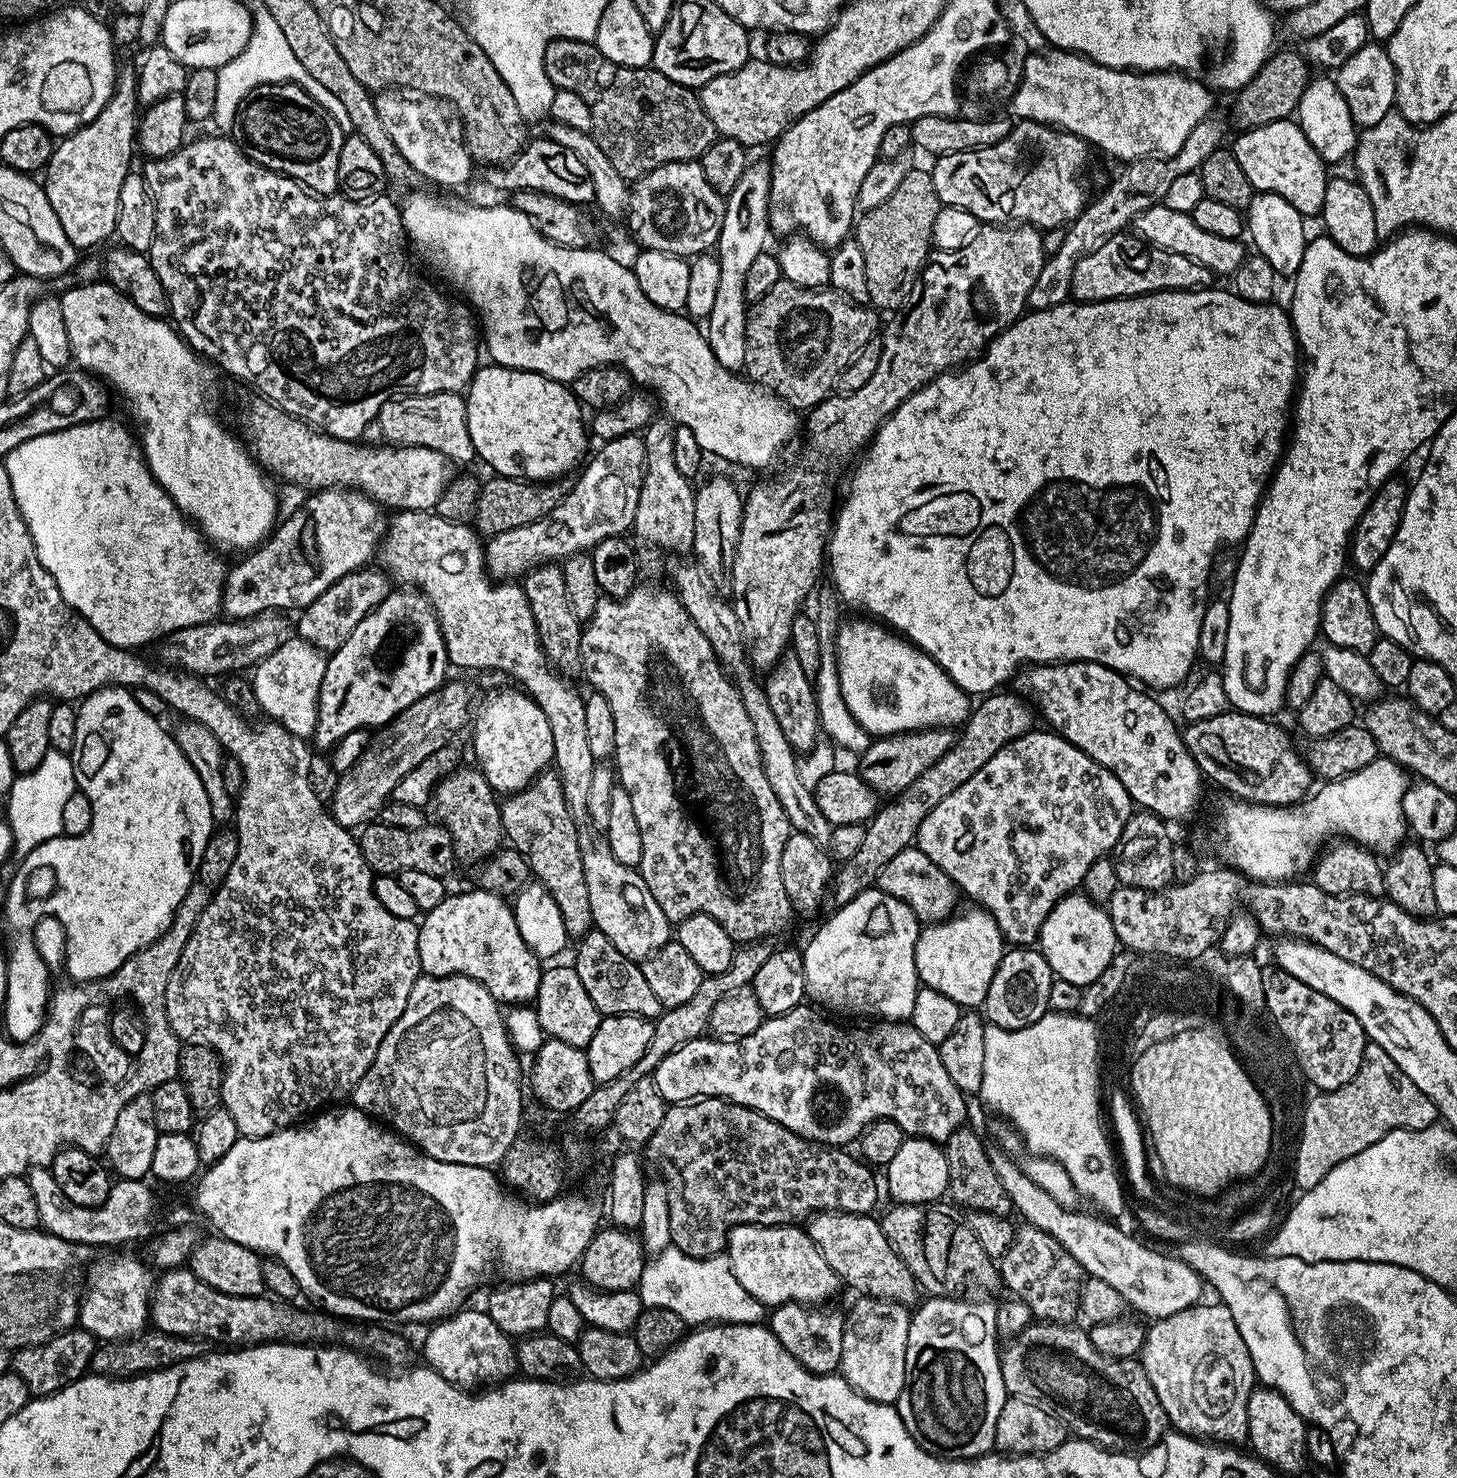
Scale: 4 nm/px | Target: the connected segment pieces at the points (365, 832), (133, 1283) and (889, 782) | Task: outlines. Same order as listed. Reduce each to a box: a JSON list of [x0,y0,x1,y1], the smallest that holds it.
[[358,822,454,878],[79,1256,154,1341],[859,728,954,798]]

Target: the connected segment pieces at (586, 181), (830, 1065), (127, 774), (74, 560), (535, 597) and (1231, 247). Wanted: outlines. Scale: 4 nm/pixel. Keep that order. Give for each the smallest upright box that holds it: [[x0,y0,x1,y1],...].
[[487,138,596,206],[651,1006,968,1146],[2,688,214,1042],[2,418,226,650],[522,563,582,674],[1134,202,1246,277]]

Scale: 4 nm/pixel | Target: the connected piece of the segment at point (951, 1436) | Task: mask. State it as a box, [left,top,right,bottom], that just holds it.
[894,1294,1009,1460]

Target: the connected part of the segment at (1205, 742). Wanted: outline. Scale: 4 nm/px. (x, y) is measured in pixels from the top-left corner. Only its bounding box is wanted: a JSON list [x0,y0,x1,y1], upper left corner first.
[1182,710,1314,806]

